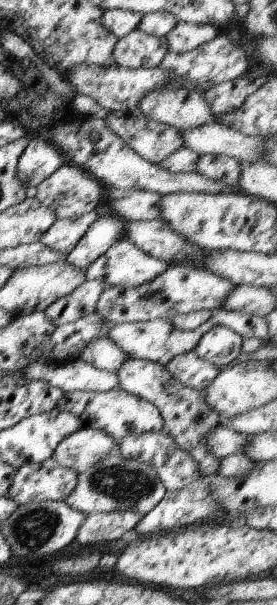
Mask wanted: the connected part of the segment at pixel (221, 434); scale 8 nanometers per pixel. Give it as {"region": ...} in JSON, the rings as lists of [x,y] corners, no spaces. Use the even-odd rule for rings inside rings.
{"region":[[[219,424],[207,435],[205,442],[207,450],[215,458],[222,458],[232,454],[244,453],[251,442],[251,436],[235,432]]]}

